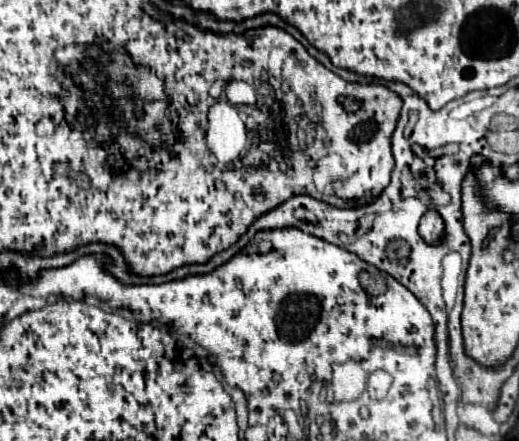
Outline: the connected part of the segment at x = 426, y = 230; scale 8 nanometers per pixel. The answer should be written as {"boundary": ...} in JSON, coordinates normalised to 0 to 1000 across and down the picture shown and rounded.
{"boundary":[[[832,476],[809,503],[809,535],[829,553],[836,553],[836,549],[844,549],[852,540],[852,531],[855,531],[852,522],[855,522],[852,494]]]}

